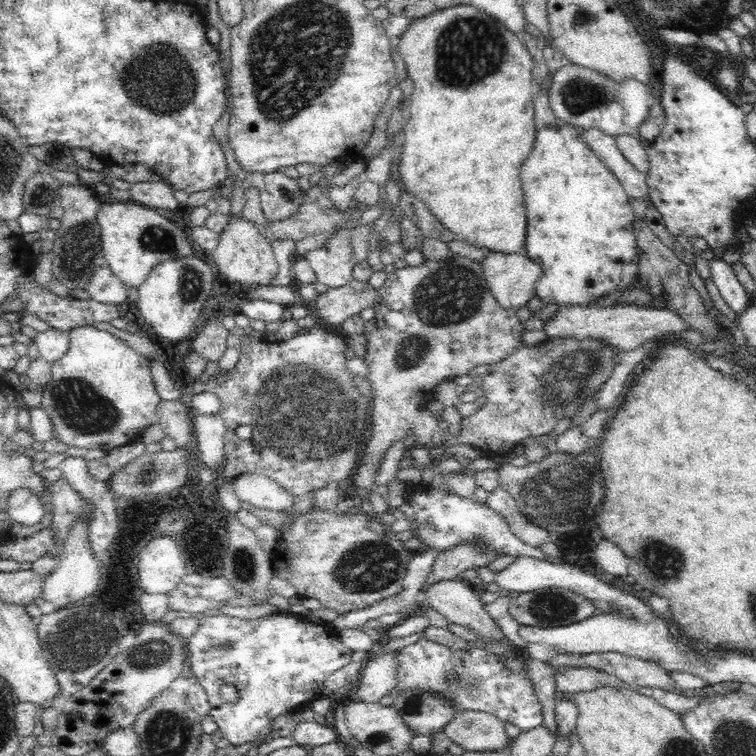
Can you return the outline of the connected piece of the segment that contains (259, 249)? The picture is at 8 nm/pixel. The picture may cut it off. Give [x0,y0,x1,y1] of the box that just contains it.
[211,216,278,290]

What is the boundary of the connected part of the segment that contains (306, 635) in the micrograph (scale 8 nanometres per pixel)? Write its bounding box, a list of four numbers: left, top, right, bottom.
[186,613,353,750]

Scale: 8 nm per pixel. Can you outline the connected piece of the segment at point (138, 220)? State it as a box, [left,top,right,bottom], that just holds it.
[96,200,194,288]

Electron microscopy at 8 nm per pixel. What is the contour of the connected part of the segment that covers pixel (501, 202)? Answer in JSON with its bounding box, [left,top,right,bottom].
[397,5,537,253]

